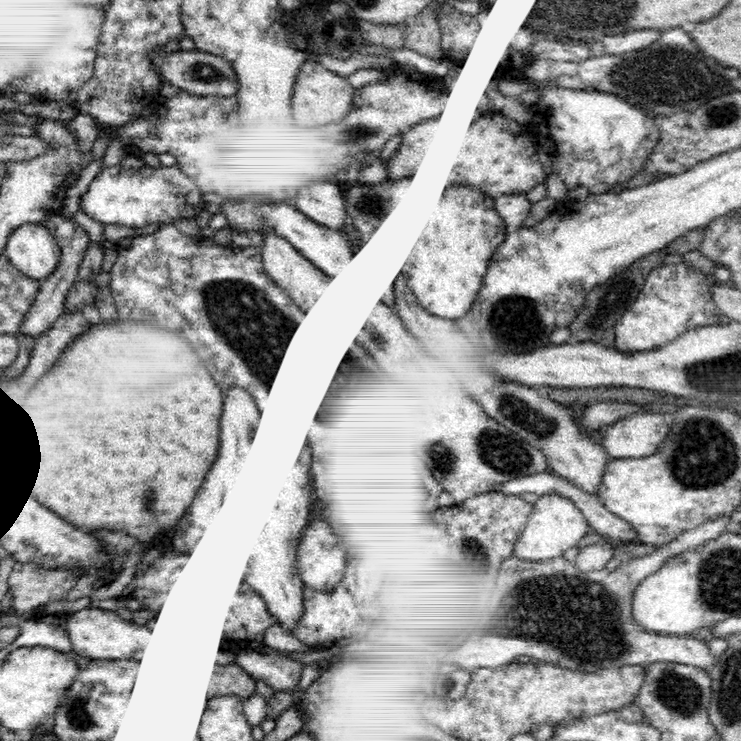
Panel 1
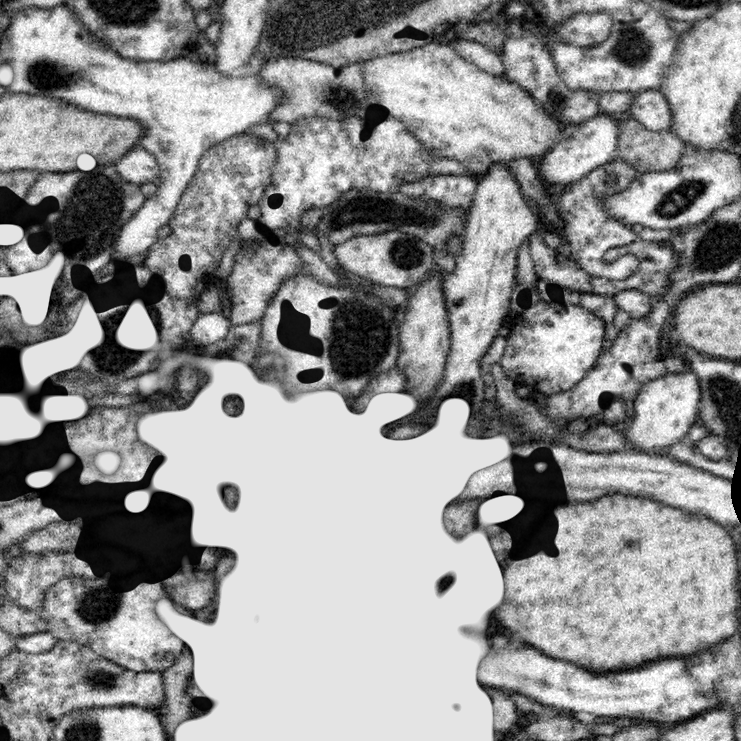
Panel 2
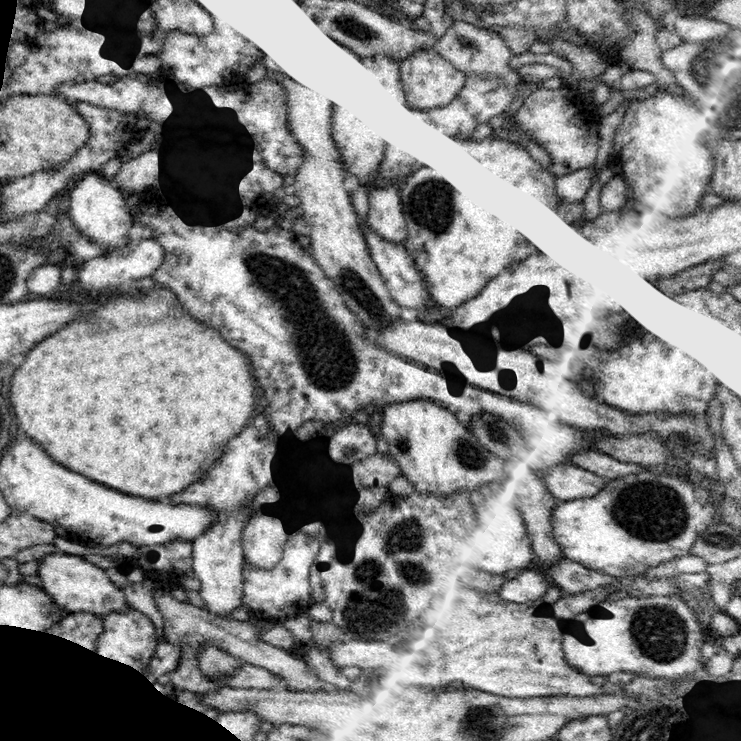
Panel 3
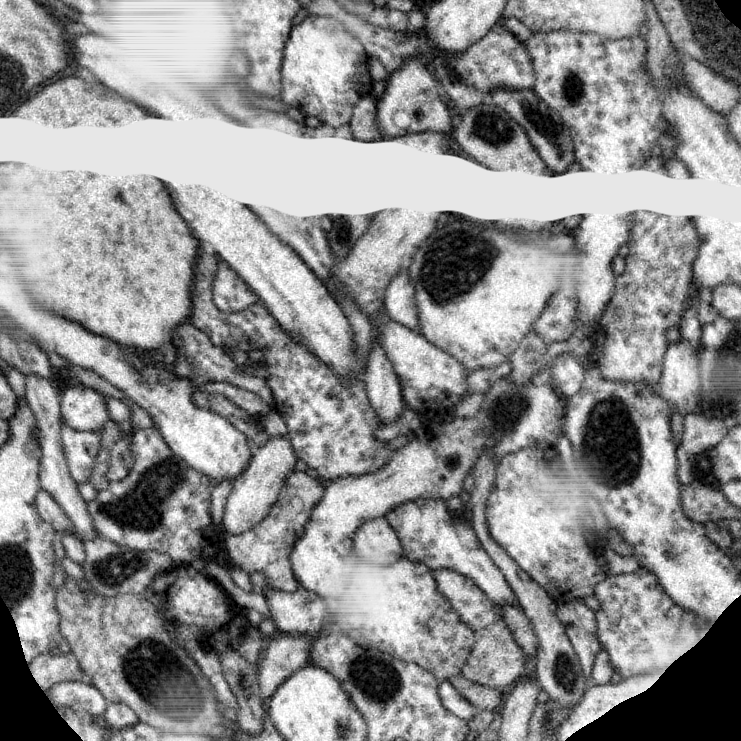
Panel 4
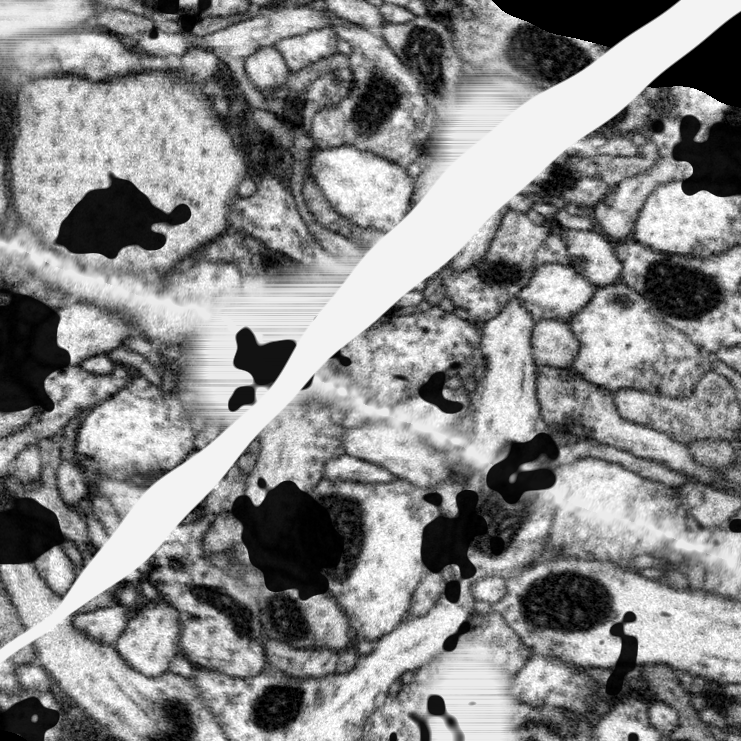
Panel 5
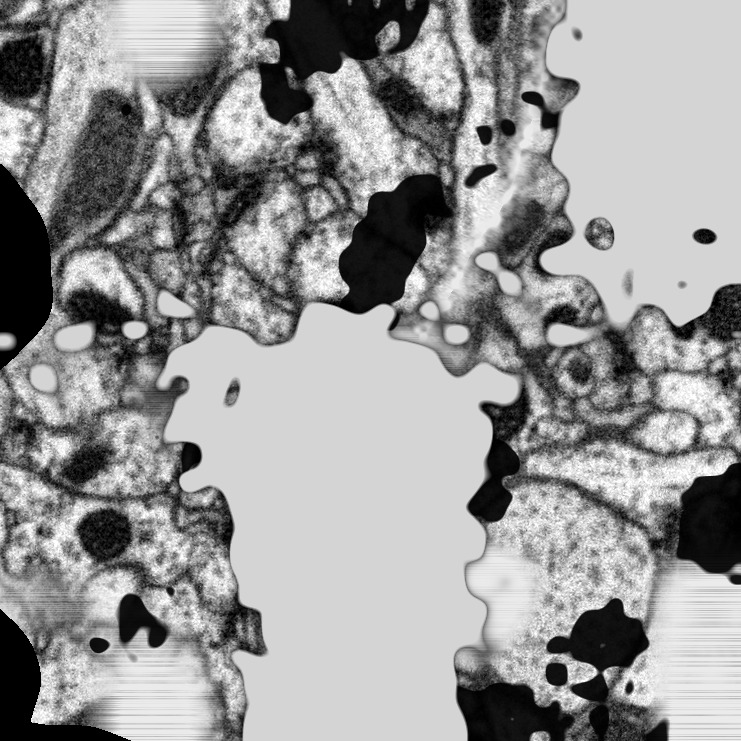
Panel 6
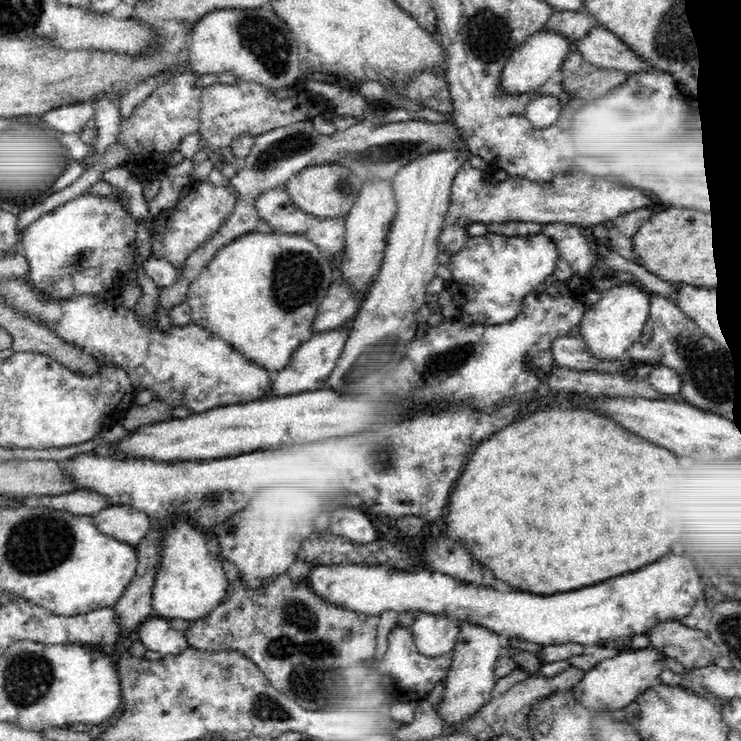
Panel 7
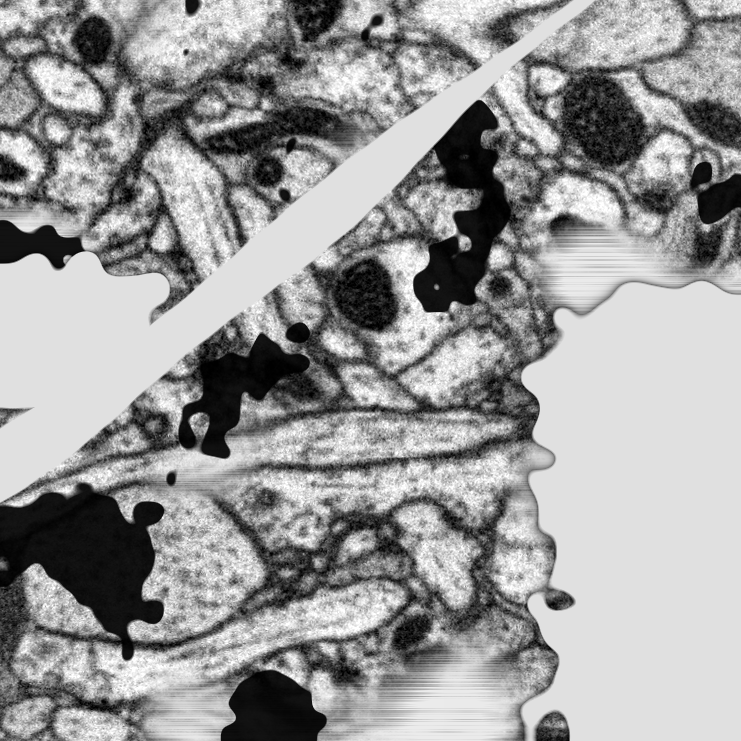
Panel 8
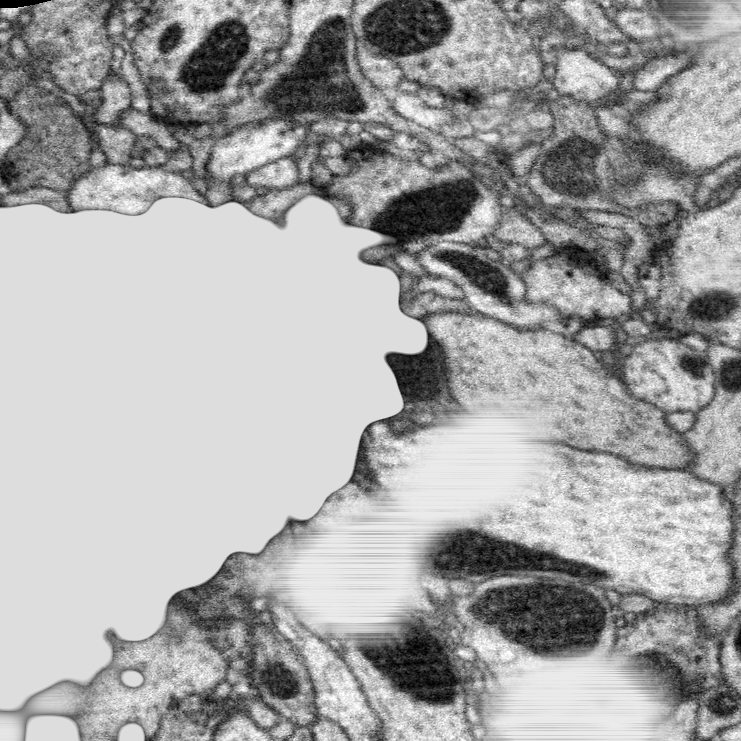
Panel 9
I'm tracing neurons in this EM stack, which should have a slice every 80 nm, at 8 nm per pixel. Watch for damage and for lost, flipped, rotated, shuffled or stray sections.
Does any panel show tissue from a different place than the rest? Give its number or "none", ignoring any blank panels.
9

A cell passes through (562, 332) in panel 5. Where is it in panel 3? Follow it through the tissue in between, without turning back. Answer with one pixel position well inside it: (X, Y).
(568, 482)

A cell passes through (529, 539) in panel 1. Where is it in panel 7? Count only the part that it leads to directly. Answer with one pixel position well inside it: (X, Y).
(189, 583)

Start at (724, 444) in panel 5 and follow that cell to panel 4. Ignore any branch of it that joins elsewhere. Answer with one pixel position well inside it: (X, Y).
(520, 627)

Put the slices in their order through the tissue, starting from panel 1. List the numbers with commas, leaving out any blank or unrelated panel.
1, 6, 3, 7, 8, 2, 4, 5

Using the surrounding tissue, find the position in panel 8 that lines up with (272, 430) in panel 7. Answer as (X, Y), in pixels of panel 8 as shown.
(411, 437)

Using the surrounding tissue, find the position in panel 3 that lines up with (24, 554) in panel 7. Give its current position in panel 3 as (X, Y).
(665, 525)

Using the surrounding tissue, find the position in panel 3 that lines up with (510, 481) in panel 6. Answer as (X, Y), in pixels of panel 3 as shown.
(251, 360)

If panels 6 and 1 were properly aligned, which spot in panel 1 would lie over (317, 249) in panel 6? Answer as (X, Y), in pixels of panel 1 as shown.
(471, 204)

